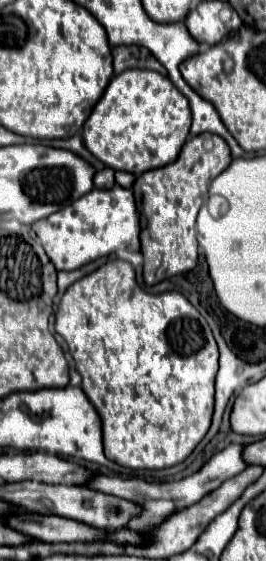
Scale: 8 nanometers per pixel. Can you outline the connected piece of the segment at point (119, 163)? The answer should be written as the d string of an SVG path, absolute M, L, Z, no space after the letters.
M127 69L115 75L83 125L85 147L115 171L141 175L177 159L191 127L189 101L161 73Z

